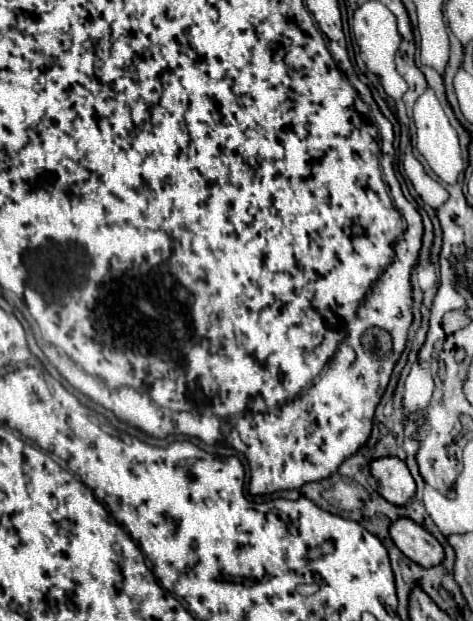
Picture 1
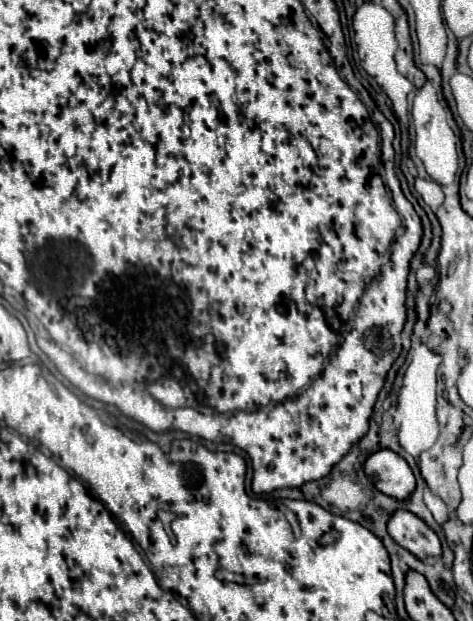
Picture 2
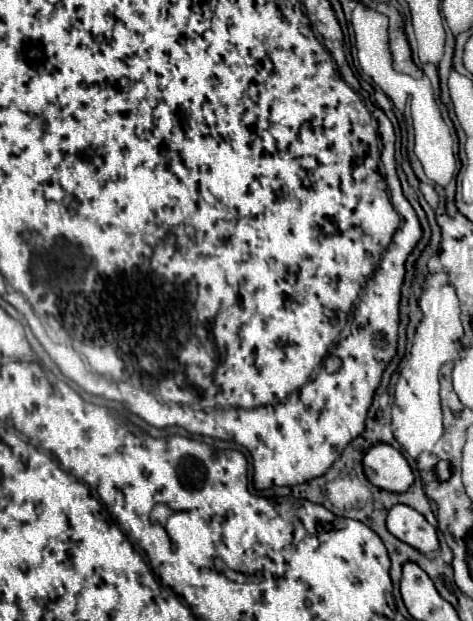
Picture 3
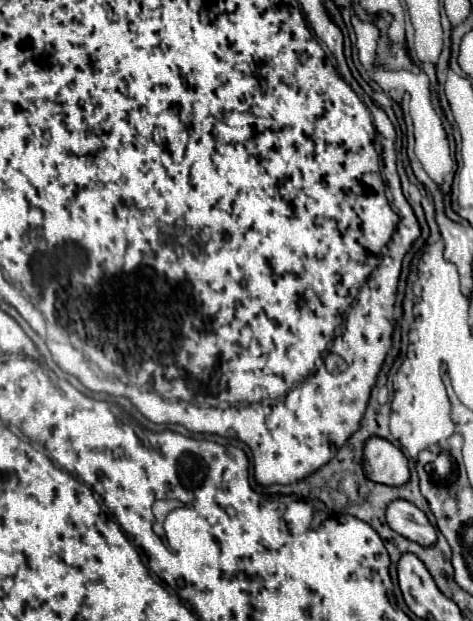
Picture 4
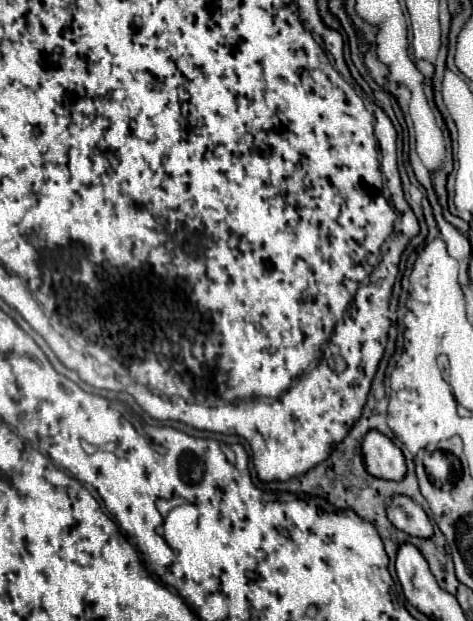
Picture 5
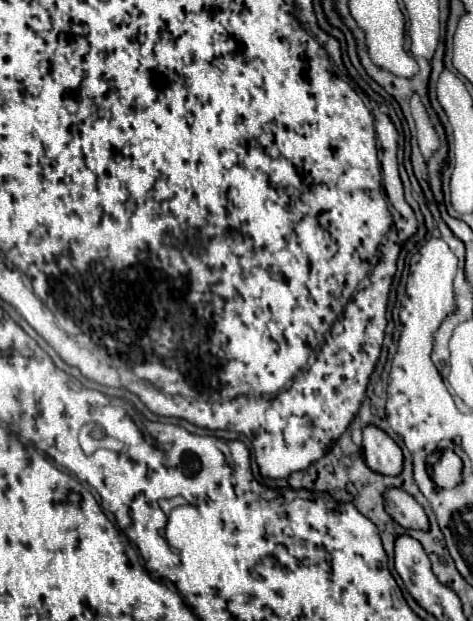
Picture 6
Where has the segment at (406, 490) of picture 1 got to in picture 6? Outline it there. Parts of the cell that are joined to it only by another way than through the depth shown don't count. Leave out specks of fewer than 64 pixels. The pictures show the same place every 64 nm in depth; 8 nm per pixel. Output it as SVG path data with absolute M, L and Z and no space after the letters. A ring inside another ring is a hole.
M366 426L362 430L364 442L364 462L370 470L382 474L382 476L398 476L402 472L402 450L400 446L380 428Z

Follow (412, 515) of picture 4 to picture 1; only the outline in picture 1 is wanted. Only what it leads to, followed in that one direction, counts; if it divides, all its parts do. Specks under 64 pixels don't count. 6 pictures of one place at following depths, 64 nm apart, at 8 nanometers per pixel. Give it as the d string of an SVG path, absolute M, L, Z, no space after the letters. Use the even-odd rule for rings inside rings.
M408 518L396 520L390 528L390 536L394 544L400 548L400 552L412 562L420 564L422 568L438 566L444 560L444 550L440 542Z

